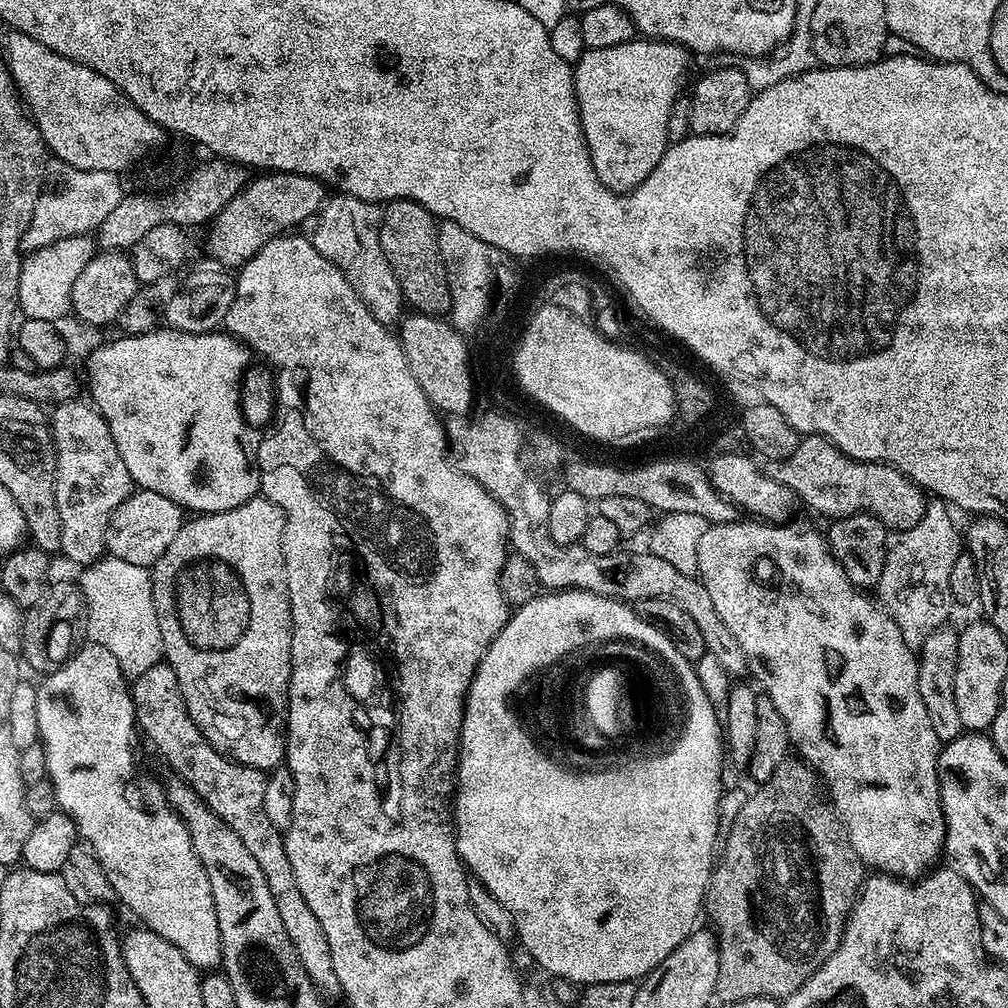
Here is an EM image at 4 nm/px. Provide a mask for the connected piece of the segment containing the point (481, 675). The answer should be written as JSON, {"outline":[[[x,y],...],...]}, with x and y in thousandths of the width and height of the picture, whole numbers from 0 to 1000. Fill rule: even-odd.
{"outline":[[[548,585],[543,589],[531,591],[529,595],[522,597],[505,610],[494,633],[490,633],[490,637],[476,654],[472,672],[469,673],[464,686],[464,695],[460,698],[460,708],[456,725],[454,781],[450,786],[450,824],[452,842],[460,855],[461,862],[476,873],[482,883],[498,899],[502,899],[502,903],[509,909],[512,922],[536,921],[536,945],[533,946],[532,952],[542,963],[549,964],[560,972],[568,972],[569,975],[575,976],[574,978],[589,975],[631,974],[642,968],[691,920],[690,912],[696,909],[698,888],[706,870],[708,850],[712,845],[712,830],[716,825],[716,817],[714,821],[713,815],[710,814],[710,802],[702,798],[702,786],[708,785],[715,777],[715,771],[720,763],[720,738],[716,733],[716,723],[708,712],[708,703],[704,700],[699,686],[696,685],[696,678],[693,677],[688,656],[677,653],[677,649],[673,649],[670,637],[661,629],[657,629],[655,623],[637,614],[626,598],[581,586]],[[590,631],[631,631],[631,635],[639,635],[639,639],[647,639],[647,643],[653,644],[654,648],[658,648],[663,655],[672,659],[675,671],[679,675],[679,683],[683,683],[687,710],[683,710],[683,726],[679,726],[679,734],[675,734],[675,739],[671,741],[671,746],[667,746],[667,750],[662,750],[659,754],[647,754],[647,758],[638,758],[623,766],[607,766],[607,770],[563,770],[563,766],[556,766],[556,762],[548,762],[548,758],[544,758],[544,754],[540,754],[540,750],[536,750],[536,746],[532,746],[528,738],[524,738],[524,735],[519,734],[514,726],[507,722],[507,711],[504,710],[503,703],[519,673],[526,668],[526,665],[532,663],[532,658],[549,656],[550,653],[556,652],[561,644],[575,639],[576,636],[587,635]]]}

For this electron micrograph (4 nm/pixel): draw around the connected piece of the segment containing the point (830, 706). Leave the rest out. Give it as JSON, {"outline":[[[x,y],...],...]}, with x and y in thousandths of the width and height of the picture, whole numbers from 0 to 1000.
{"outline":[[[734,514],[724,520],[706,520],[696,531],[691,544],[692,572],[703,585],[704,595],[720,625],[731,634],[745,669],[747,667],[758,678],[757,686],[766,693],[768,700],[772,700],[772,708],[776,708],[776,716],[780,716],[785,741],[789,745],[791,742],[795,746],[791,747],[811,763],[815,771],[829,808],[841,827],[841,834],[853,854],[873,867],[890,871],[912,871],[930,856],[928,853],[937,845],[937,805],[929,763],[935,735],[927,728],[923,711],[919,708],[919,700],[915,696],[915,688],[911,688],[910,648],[901,640],[899,633],[895,633],[895,625],[891,625],[884,609],[860,586],[843,577],[839,565],[835,565],[829,552],[821,545],[818,529],[814,525],[813,528],[808,521],[801,520],[798,516],[790,516],[791,514],[781,518],[759,518],[754,514],[738,515],[742,516]]]}

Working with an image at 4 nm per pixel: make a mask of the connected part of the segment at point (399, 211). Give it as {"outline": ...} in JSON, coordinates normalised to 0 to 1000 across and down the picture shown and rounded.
{"outline":[[[394,197],[382,201],[377,215],[376,240],[395,276],[397,287],[401,290],[406,305],[416,313],[434,315],[443,313],[448,307],[448,293],[444,270],[438,255],[432,214],[417,201],[407,197]]]}

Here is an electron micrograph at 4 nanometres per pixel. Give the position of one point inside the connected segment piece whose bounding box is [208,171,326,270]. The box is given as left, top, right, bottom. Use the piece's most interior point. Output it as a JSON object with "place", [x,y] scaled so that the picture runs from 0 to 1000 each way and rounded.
{"place":[268,204]}

